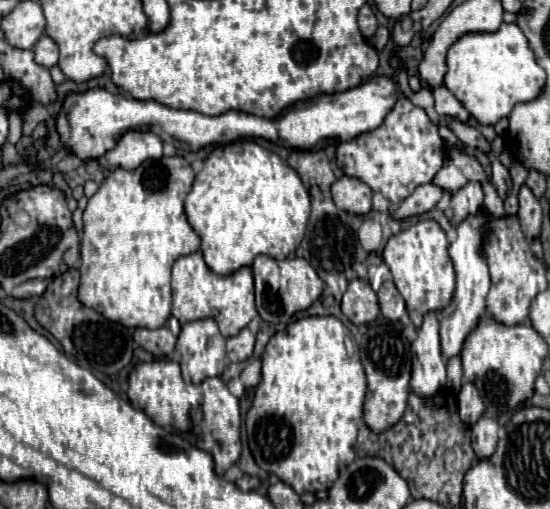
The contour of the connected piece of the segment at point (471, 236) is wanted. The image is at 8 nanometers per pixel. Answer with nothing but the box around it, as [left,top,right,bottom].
[440,211,490,359]

